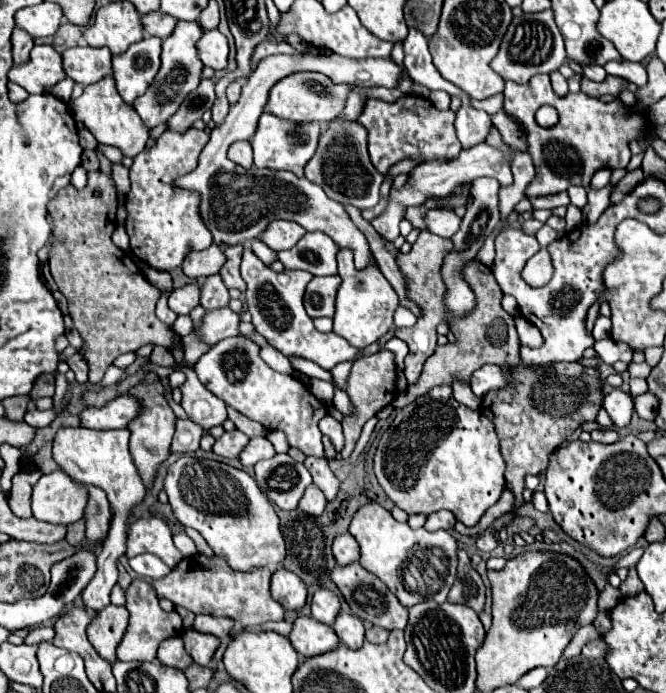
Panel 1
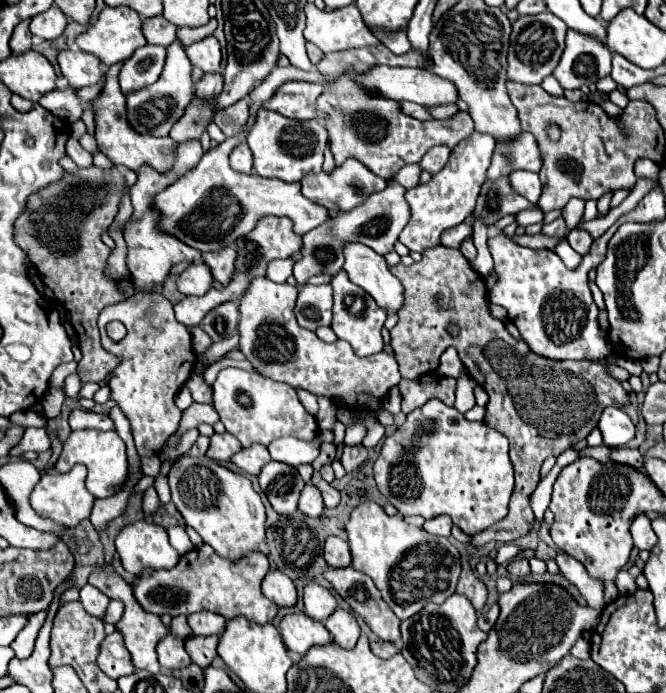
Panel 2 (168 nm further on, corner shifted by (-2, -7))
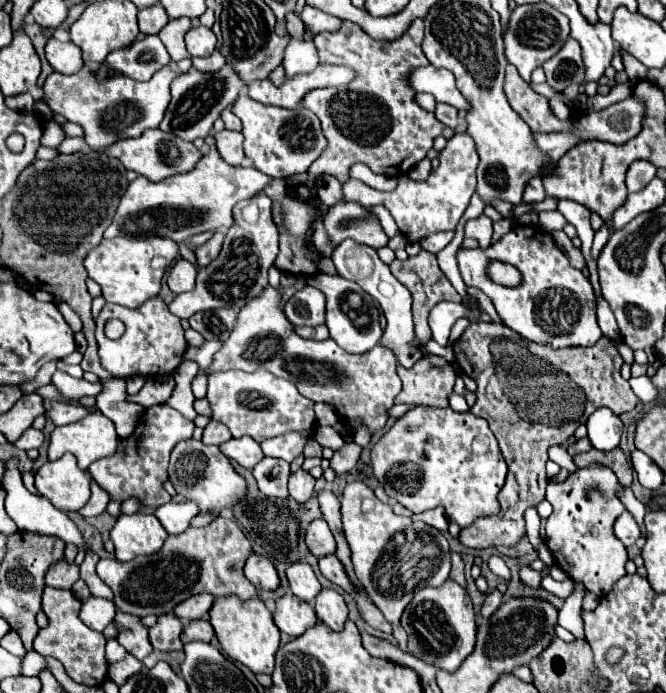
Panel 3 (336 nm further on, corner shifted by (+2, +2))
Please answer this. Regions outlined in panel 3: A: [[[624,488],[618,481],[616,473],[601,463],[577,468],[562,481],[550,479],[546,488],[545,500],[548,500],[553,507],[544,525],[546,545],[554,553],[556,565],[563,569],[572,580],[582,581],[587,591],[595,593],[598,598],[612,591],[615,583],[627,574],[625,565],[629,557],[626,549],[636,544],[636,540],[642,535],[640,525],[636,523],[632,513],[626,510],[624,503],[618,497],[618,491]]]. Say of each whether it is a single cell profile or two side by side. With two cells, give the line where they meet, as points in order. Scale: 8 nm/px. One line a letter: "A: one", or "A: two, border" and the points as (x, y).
A: two, border (625, 510), (615, 519), (612, 530), (615, 537), (626, 548)

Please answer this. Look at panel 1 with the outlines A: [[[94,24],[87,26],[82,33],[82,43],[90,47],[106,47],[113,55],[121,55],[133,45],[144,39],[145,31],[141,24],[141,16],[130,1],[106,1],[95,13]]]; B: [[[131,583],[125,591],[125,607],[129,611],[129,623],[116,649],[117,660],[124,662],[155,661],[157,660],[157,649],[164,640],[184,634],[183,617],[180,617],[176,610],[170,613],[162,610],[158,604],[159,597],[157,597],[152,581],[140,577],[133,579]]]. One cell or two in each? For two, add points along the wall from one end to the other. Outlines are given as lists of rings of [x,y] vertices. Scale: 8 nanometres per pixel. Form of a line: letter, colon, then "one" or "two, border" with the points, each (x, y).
A: one
B: one

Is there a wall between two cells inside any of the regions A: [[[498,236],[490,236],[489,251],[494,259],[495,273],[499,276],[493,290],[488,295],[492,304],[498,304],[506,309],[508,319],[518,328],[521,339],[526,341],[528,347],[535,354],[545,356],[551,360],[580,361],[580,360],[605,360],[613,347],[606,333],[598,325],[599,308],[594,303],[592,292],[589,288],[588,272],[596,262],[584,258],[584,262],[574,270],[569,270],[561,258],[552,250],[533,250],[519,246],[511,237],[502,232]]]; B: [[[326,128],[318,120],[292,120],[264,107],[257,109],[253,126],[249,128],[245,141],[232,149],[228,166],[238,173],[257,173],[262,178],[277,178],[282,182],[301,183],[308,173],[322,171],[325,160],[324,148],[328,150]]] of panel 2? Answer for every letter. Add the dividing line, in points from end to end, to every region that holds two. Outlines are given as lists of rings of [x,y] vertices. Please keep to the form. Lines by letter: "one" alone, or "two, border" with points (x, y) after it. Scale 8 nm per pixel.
A: one
B: two, border (245, 141), (252, 154), (252, 169), (254, 171)

